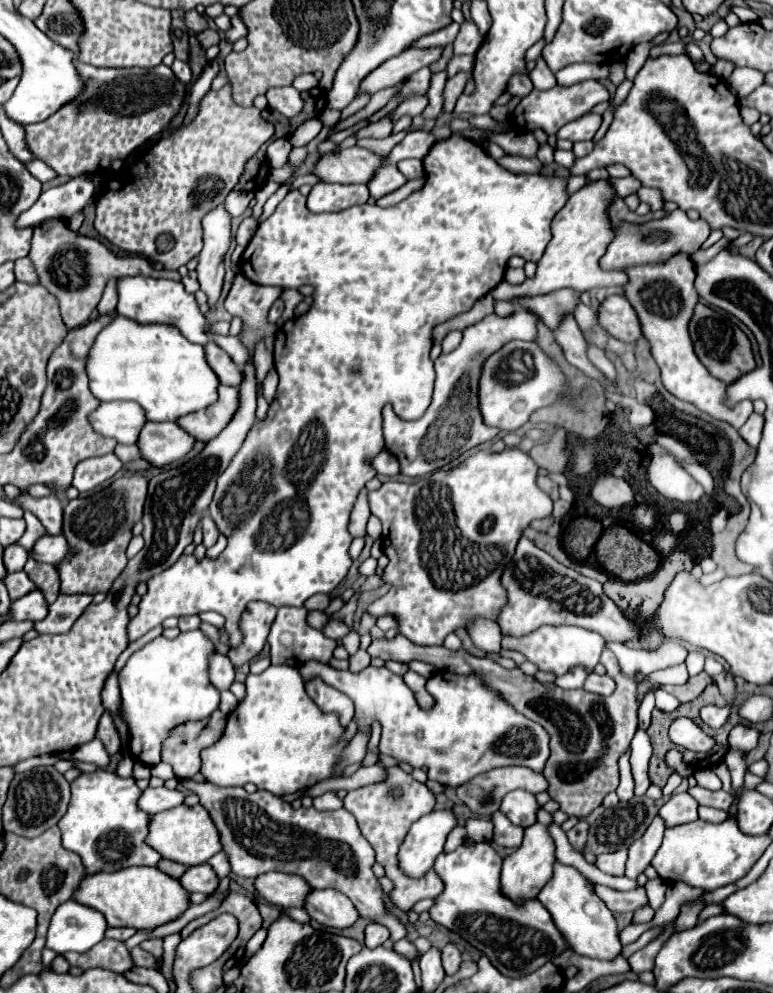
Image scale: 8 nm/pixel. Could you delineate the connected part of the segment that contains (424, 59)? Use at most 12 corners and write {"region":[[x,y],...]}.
{"region":[[442,47],[406,49],[360,85],[376,93],[438,61]]}

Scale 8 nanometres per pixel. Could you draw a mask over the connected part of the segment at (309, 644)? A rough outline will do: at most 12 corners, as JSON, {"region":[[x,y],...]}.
{"region":[[280,607],[268,645],[274,665],[328,663],[336,641],[306,623],[304,607]]}

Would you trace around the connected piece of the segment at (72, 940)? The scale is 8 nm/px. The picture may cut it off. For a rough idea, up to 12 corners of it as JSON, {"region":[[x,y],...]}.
{"region":[[70,899],[52,915],[46,947],[86,953],[104,939],[100,911]]}

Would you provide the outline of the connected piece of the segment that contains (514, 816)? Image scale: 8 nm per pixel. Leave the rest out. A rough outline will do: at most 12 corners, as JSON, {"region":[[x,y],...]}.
{"region":[[510,791],[500,811],[518,827],[536,823],[538,803],[528,791]]}

